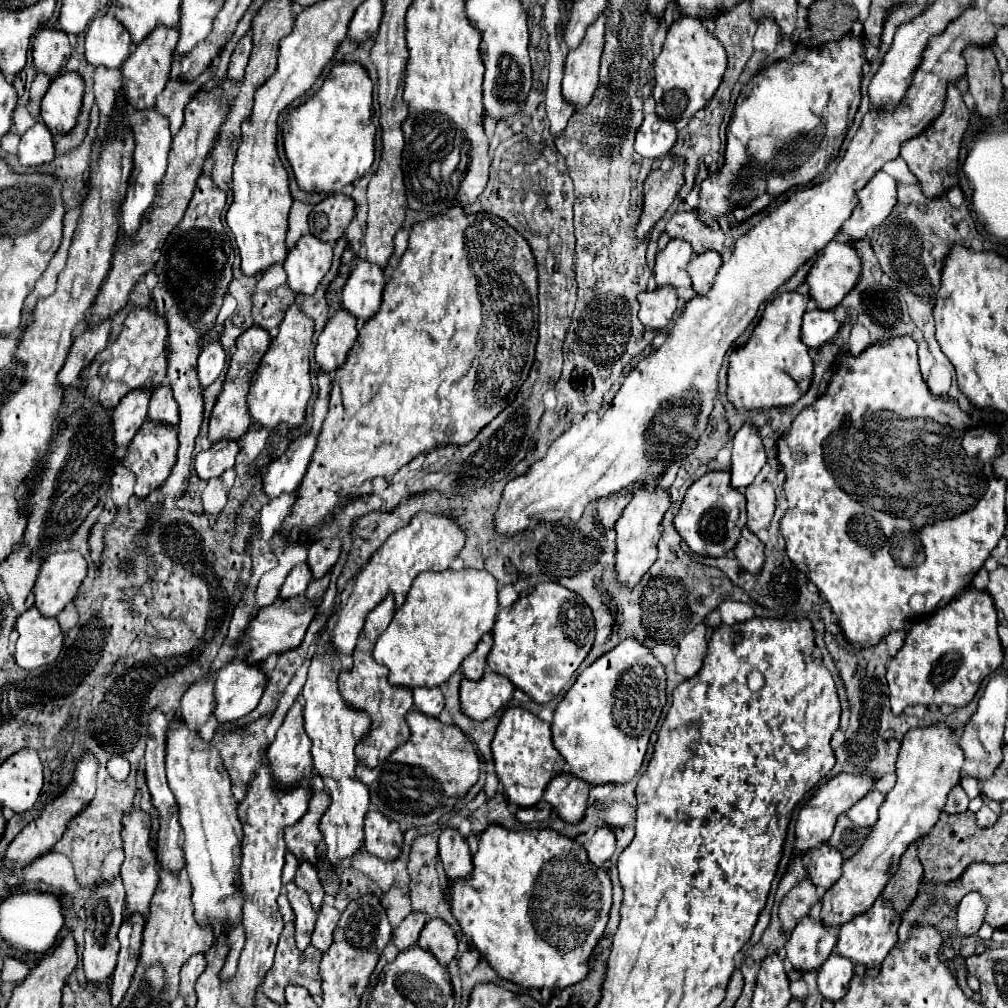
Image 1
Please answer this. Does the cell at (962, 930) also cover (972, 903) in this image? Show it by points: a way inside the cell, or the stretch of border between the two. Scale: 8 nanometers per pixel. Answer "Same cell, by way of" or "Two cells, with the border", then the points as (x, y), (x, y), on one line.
Same cell, by way of (967, 917)

